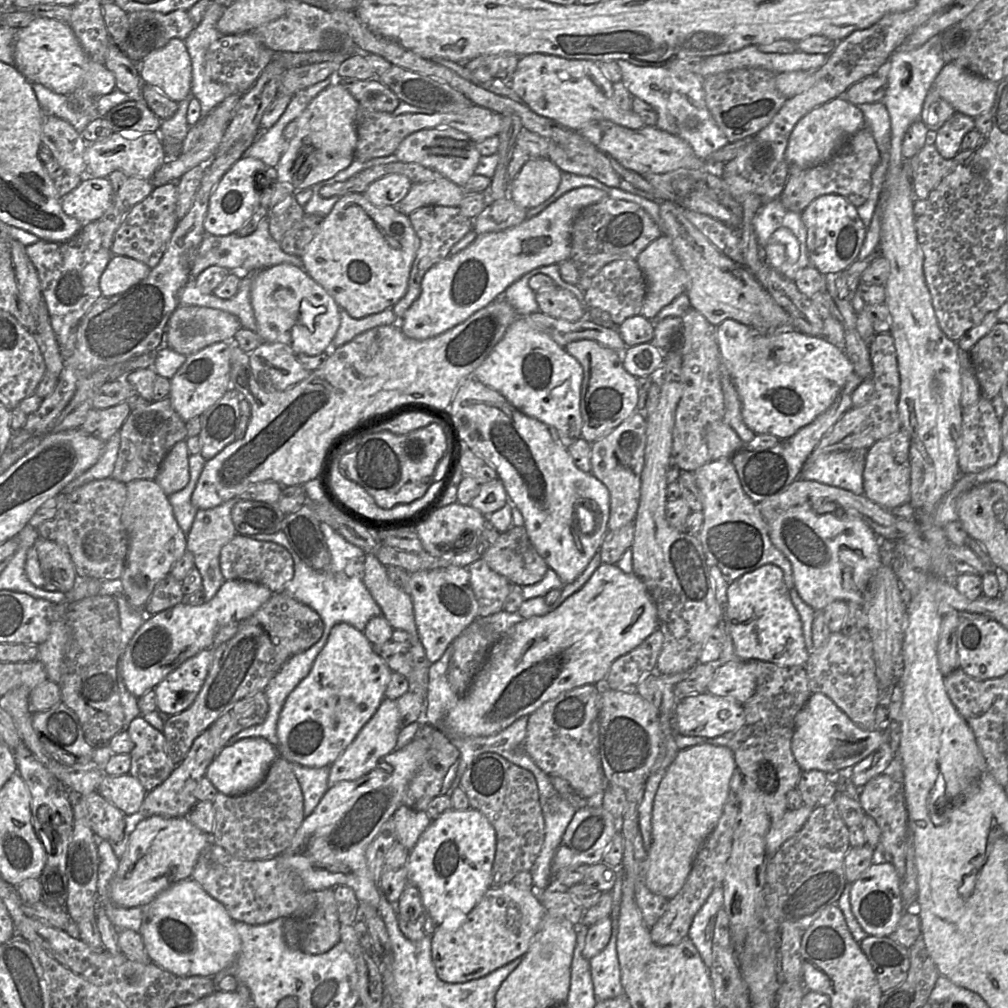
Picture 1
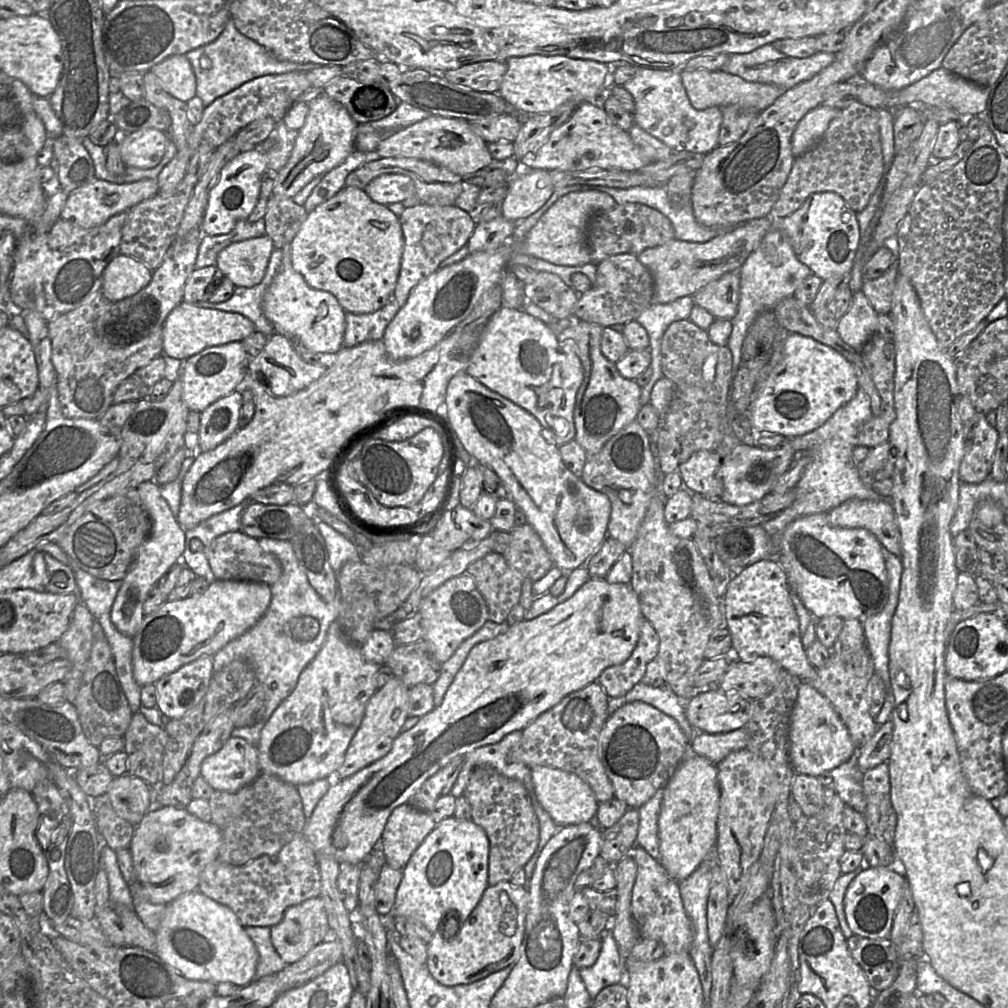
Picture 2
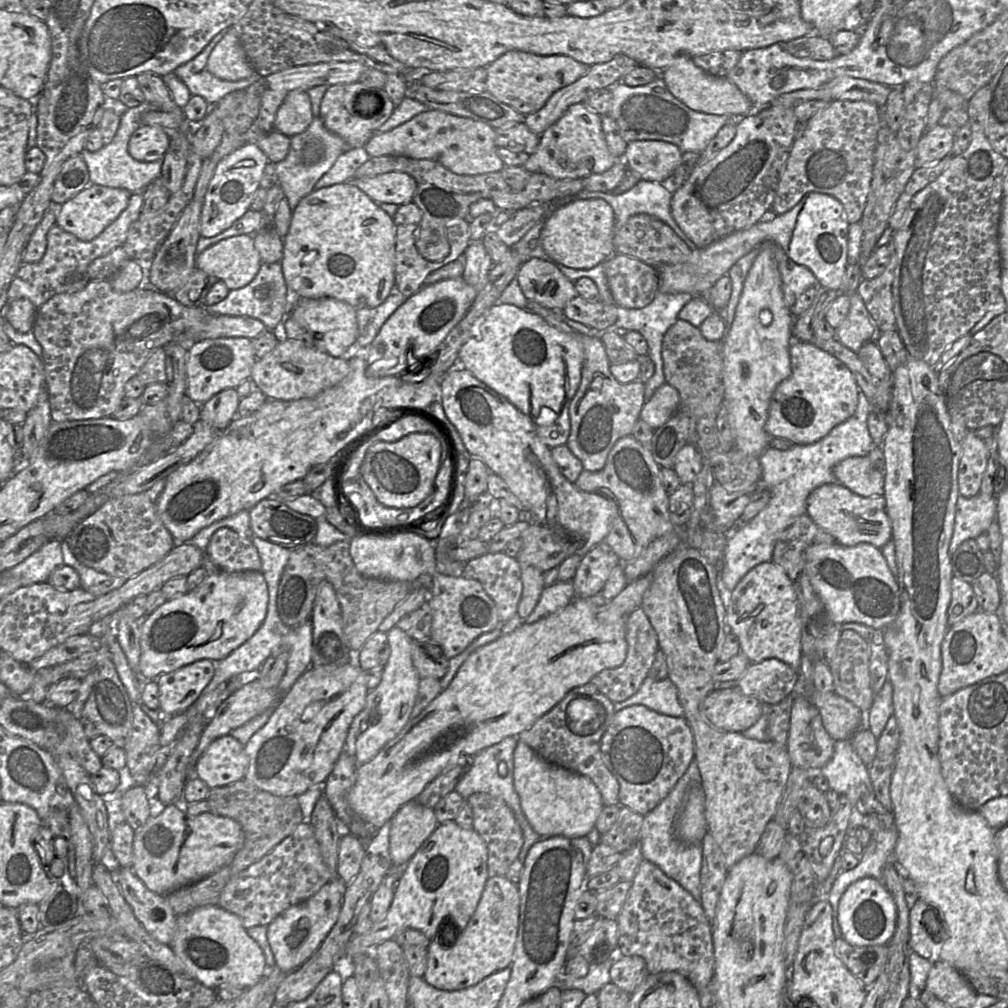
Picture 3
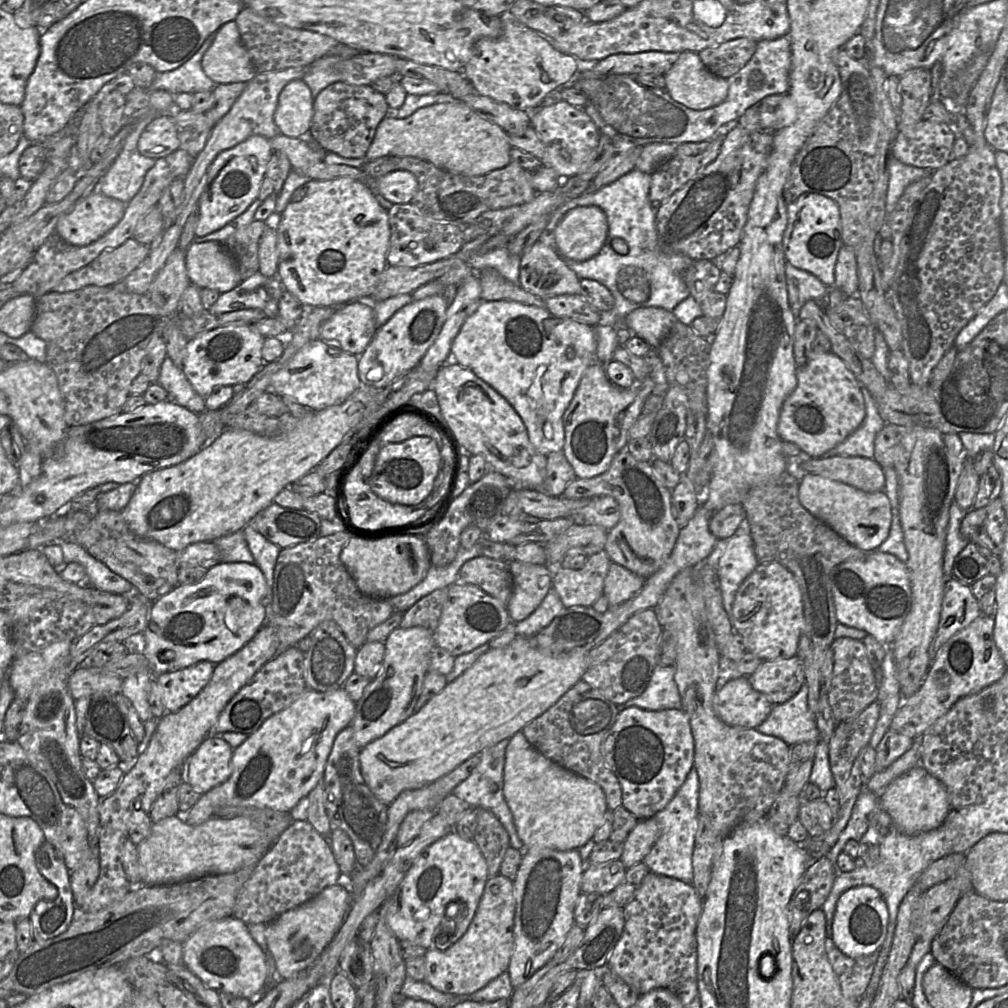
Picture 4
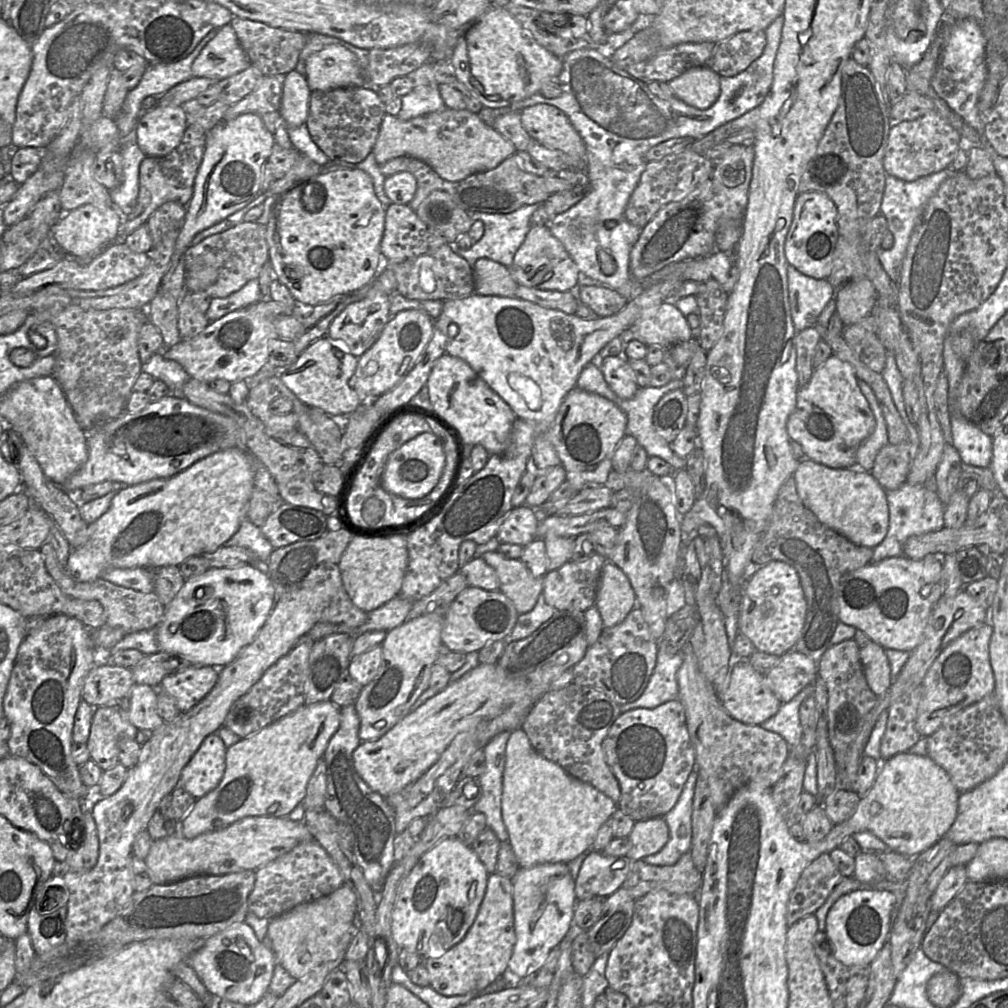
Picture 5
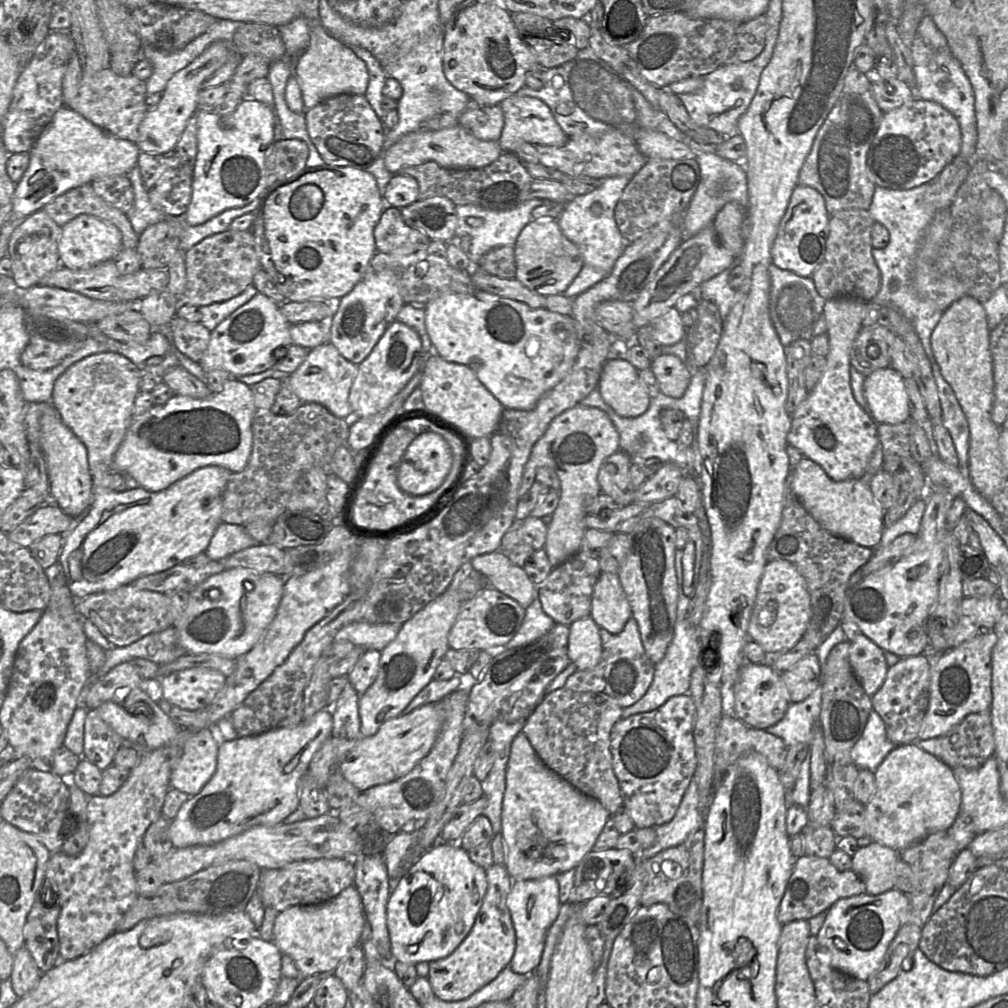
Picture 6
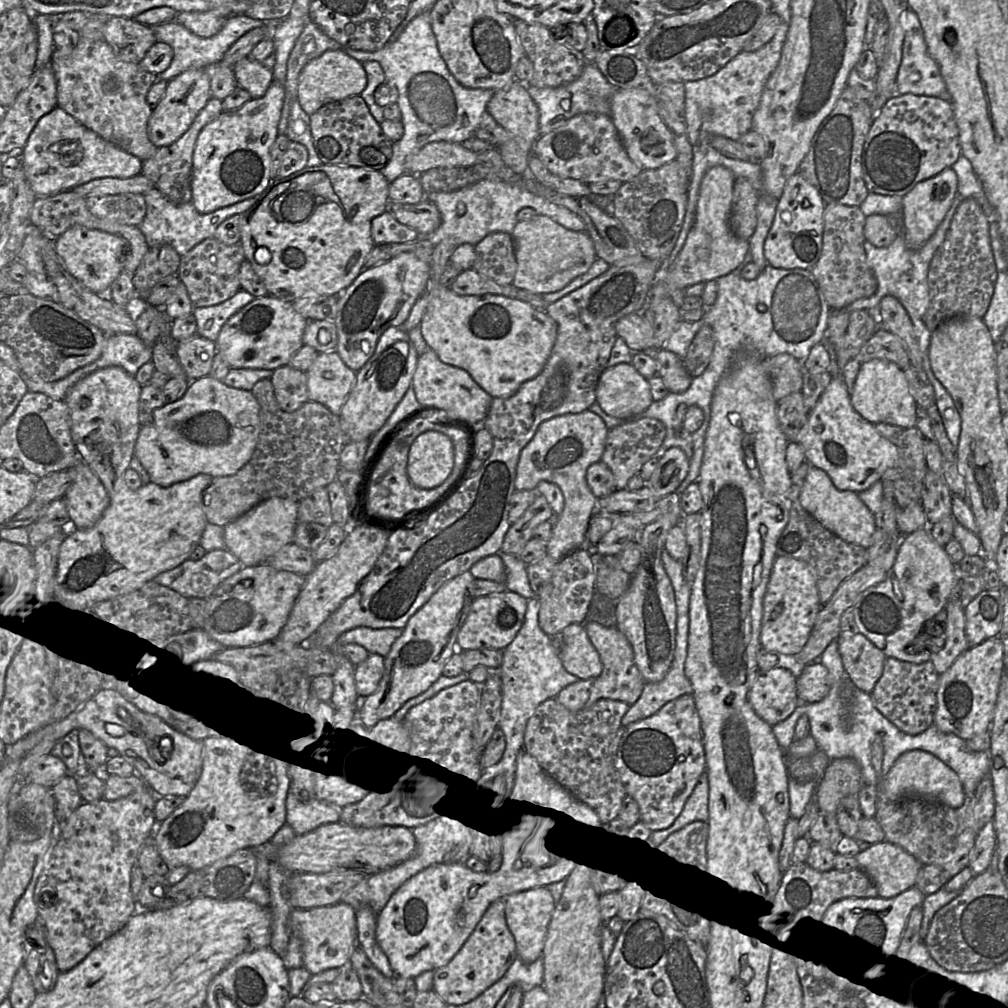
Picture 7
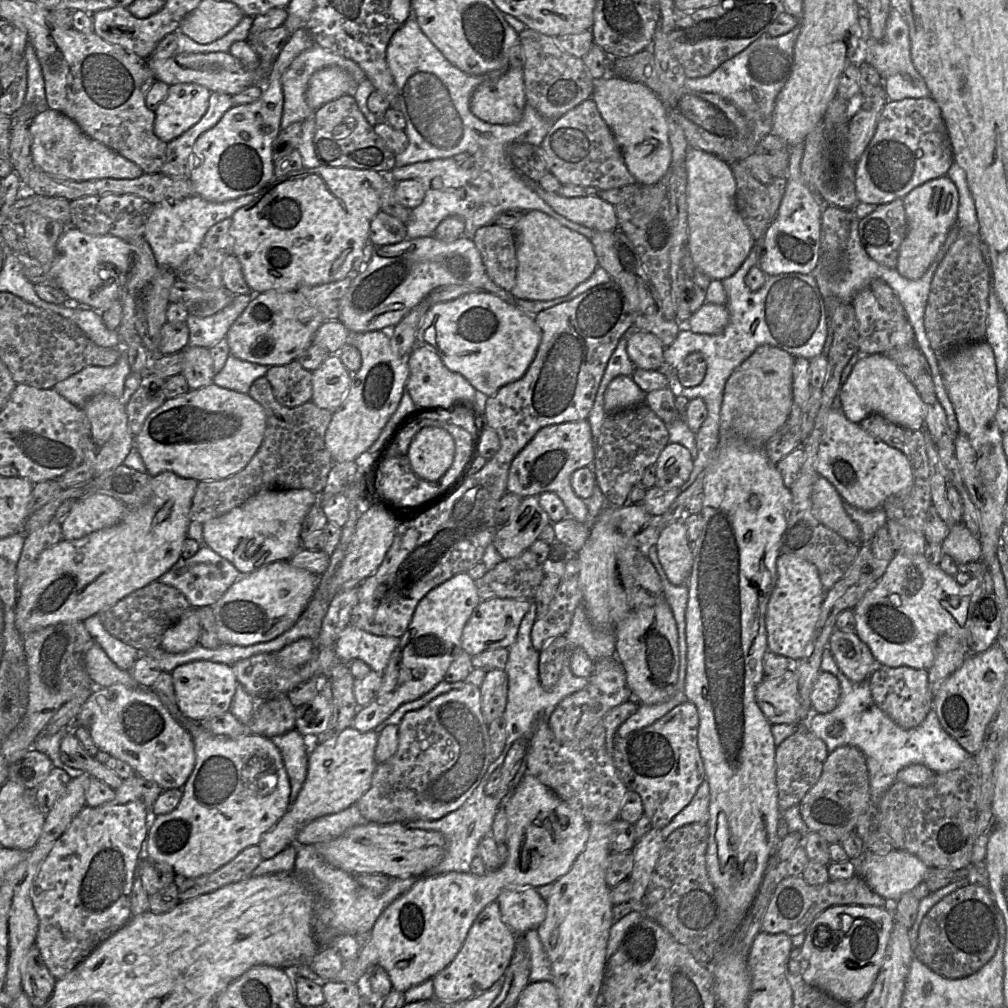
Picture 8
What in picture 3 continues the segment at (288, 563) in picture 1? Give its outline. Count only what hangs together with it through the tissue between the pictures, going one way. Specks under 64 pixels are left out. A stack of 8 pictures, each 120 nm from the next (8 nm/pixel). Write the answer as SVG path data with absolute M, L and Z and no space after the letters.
M218 529L210 539L208 553L219 571L261 571L261 559L252 538L240 536L232 529Z

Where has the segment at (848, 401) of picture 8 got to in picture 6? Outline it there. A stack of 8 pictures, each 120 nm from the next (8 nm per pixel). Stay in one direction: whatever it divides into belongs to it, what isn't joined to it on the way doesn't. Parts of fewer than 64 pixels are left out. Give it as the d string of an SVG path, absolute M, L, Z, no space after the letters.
M890 366L864 377L864 396L877 425L900 424L911 418L904 378L897 370Z

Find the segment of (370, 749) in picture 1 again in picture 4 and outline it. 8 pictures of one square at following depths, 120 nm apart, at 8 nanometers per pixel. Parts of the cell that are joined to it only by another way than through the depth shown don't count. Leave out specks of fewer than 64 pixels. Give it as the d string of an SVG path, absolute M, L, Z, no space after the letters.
M422 626L394 629L385 640L384 660L379 674L365 688L362 697L356 702L356 711L352 720L354 739L362 749L370 742L384 736L388 731L405 721L414 712L424 682L429 671L430 652L434 647L434 632Z

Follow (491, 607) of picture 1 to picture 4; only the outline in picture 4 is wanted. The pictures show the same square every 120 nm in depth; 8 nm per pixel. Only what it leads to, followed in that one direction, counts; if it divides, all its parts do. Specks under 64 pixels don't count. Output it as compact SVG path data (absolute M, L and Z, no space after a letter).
M477 556L466 561L460 568L458 581L478 586L505 605L513 589L508 562L486 556Z

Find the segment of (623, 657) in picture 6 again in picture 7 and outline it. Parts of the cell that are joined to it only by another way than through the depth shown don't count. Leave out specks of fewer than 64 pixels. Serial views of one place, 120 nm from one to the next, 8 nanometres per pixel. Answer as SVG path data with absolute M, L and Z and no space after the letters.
M587 620L584 626L591 643L599 653L602 663L601 674L567 685L555 697L556 700L572 712L585 709L603 698L633 705L639 699L646 682L635 664L633 650L628 639L617 629L616 625L606 626Z

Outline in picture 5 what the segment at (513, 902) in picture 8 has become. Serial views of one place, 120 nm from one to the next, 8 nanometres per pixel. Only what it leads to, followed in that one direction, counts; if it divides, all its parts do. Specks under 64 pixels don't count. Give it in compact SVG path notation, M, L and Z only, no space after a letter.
M545 863L530 868L520 868L512 878L514 902L514 928L516 943L508 963L513 977L524 978L537 971L546 962L550 951L558 947L572 927L577 897L575 880L571 876L567 863Z

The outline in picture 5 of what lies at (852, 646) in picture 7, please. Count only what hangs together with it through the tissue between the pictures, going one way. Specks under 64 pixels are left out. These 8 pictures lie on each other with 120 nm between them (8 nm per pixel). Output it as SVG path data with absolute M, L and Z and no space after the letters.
M870 641L860 648L860 660L868 686L875 695L882 696L892 684L890 664L884 648Z

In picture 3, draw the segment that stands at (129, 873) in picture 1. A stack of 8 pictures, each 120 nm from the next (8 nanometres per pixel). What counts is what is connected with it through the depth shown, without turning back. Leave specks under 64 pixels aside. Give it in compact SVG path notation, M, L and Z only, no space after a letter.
M168 805L161 814L156 817L150 816L142 827L135 830L132 870L149 890L156 894L166 895L219 871L232 861L243 844L243 829L234 819L211 812L189 816L175 805Z

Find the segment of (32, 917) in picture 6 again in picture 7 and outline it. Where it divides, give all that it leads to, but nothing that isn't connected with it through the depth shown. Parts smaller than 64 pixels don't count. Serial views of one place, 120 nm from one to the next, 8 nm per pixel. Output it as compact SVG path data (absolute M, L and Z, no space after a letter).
M39 914L25 930L23 964L37 993L46 993L54 988L60 971L48 942L45 922Z

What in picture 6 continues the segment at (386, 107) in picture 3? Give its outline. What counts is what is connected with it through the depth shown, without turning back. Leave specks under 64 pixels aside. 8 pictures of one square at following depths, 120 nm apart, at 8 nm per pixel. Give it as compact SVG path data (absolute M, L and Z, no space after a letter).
M339 94L304 111L308 135L324 165L348 166L366 170L378 158L386 128L363 95Z

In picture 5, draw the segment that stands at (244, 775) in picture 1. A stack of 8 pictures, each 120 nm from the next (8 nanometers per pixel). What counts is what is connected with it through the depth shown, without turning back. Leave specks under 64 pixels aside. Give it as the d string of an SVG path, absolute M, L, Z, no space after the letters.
M209 734L183 768L179 786L196 799L214 790L225 773L226 751L220 736Z

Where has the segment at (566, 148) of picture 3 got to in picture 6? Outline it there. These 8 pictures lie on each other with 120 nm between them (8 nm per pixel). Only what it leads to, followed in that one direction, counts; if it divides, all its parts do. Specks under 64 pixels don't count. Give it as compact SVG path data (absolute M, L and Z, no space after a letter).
M513 94L500 102L504 115L504 127L498 143L503 152L515 153L520 143L560 147L567 143L569 137L555 120L551 109L534 97Z

